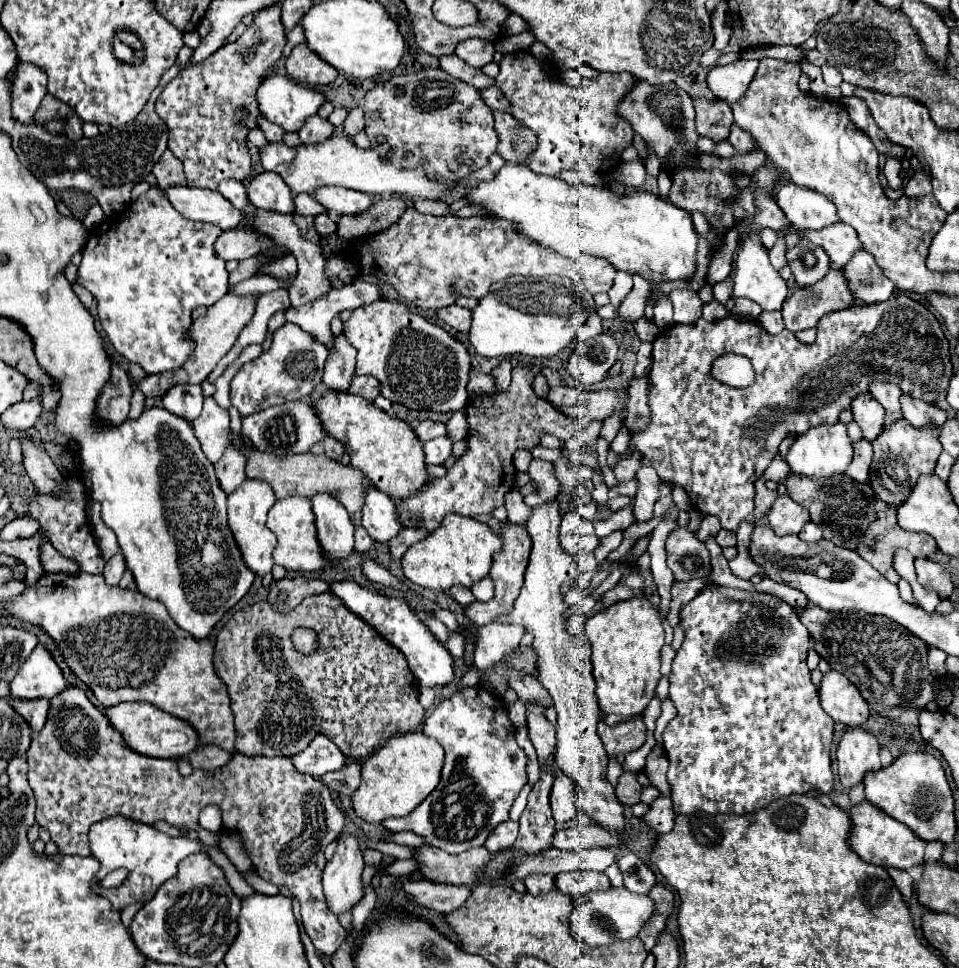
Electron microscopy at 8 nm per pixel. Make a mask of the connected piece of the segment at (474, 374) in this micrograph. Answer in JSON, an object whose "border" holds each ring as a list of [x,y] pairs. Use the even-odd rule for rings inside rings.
{"border":[[[470,369],[468,393],[470,393],[470,395],[492,395],[492,393],[496,393],[496,387],[494,387],[494,379],[492,379],[492,375],[478,373],[478,371]]]}

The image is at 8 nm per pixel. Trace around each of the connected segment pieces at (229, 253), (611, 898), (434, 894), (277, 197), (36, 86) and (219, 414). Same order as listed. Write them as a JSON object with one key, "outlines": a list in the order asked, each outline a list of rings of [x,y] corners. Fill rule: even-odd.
{"outlines":[[[[230,229],[224,231],[216,243],[214,251],[224,261],[242,261],[248,257],[254,257],[266,249],[272,249],[272,241],[254,233],[254,231],[242,231],[242,229]]],[[[608,887],[606,891],[592,891],[590,895],[574,899],[570,929],[572,935],[582,943],[590,947],[602,947],[614,941],[636,937],[652,913],[654,913],[654,901],[648,895],[632,893],[626,887]]],[[[406,881],[404,891],[416,905],[420,905],[424,909],[434,909],[440,913],[454,911],[470,895],[470,887],[438,885],[438,883],[430,883],[430,881]]],[[[264,171],[252,177],[248,185],[248,199],[258,209],[272,209],[280,213],[294,211],[294,197],[278,173]]],[[[18,63],[12,79],[12,113],[20,123],[34,123],[32,115],[48,93],[48,79],[40,67]]],[[[214,397],[204,399],[202,415],[192,421],[192,429],[196,439],[202,445],[202,451],[210,463],[218,463],[222,457],[222,451],[228,447],[228,431],[230,431],[230,415],[218,403]]]]}

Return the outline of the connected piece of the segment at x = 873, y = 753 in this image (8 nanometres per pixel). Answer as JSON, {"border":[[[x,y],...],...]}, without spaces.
{"border":[[[862,727],[846,729],[836,751],[840,783],[844,787],[854,787],[868,771],[878,771],[882,767],[878,751],[878,739],[870,731]]]}

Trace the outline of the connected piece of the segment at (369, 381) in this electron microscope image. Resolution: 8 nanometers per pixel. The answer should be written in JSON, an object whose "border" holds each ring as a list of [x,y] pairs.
{"border":[[[354,377],[350,383],[350,393],[360,395],[366,401],[374,401],[380,395],[380,383],[374,377]]]}

